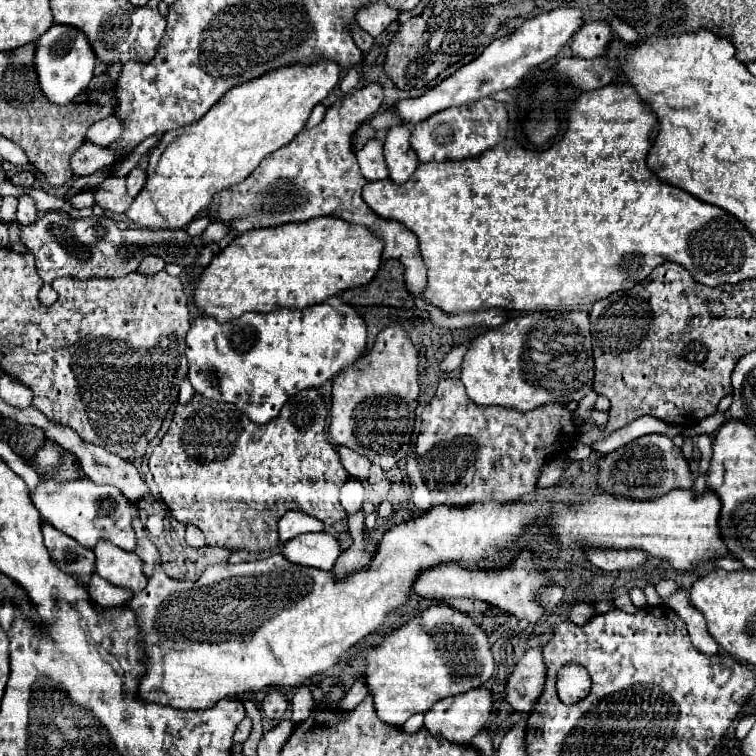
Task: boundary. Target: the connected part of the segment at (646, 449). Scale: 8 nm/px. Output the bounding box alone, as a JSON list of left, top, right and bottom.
[599,435,695,499]

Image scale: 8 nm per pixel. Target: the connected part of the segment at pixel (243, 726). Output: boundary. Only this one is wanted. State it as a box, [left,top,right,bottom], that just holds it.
[233,717,251,743]

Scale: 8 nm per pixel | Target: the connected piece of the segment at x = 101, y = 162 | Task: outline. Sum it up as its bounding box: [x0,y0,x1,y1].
[71,141,123,175]

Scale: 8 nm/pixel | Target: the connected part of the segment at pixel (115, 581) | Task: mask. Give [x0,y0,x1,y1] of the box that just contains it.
[95,541,147,593]

